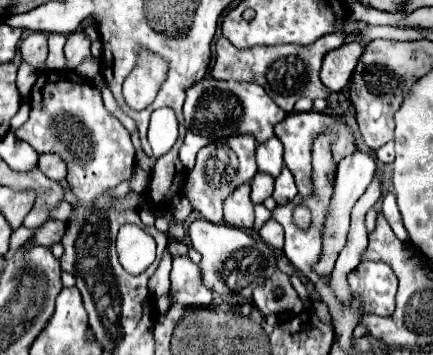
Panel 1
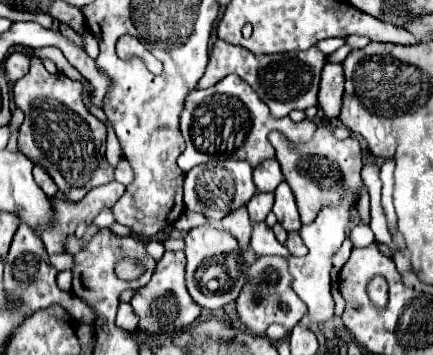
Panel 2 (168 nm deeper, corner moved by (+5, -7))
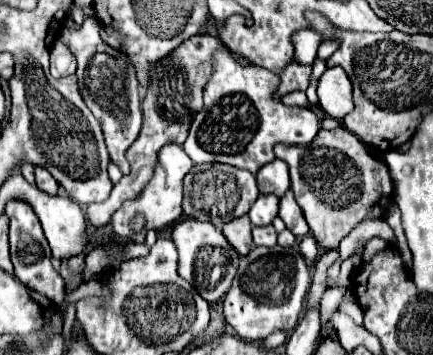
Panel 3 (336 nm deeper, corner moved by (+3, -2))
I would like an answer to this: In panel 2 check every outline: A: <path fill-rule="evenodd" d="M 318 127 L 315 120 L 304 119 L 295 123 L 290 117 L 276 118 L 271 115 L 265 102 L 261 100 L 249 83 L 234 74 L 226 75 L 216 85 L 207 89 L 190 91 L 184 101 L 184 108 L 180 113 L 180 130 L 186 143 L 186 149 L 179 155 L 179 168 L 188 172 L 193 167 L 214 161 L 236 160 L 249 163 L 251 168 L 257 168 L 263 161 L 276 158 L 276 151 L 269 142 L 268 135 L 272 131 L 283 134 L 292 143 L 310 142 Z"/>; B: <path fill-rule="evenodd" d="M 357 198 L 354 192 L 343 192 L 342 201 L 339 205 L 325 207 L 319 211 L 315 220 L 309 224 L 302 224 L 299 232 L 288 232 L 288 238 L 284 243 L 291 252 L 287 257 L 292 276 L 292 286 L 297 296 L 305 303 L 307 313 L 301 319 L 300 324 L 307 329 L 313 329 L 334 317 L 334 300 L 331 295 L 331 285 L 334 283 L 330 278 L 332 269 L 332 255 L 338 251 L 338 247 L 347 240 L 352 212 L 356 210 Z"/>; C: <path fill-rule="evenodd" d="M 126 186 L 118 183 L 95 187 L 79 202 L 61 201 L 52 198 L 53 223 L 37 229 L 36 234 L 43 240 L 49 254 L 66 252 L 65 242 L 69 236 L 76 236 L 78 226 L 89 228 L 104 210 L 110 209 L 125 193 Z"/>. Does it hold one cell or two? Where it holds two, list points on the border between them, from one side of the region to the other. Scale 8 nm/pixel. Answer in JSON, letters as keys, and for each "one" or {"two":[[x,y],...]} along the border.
{"A":"one","B":{"two":[[298,232],[306,246],[307,252],[302,256],[290,255]]},"C":"one"}

